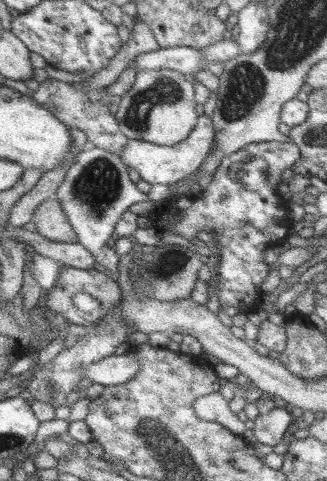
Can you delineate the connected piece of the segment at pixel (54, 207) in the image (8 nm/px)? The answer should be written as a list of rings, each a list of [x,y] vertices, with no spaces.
[[[57,199],[41,202],[32,216],[37,232],[53,242],[75,243],[77,240],[73,227],[67,222],[66,214]]]

